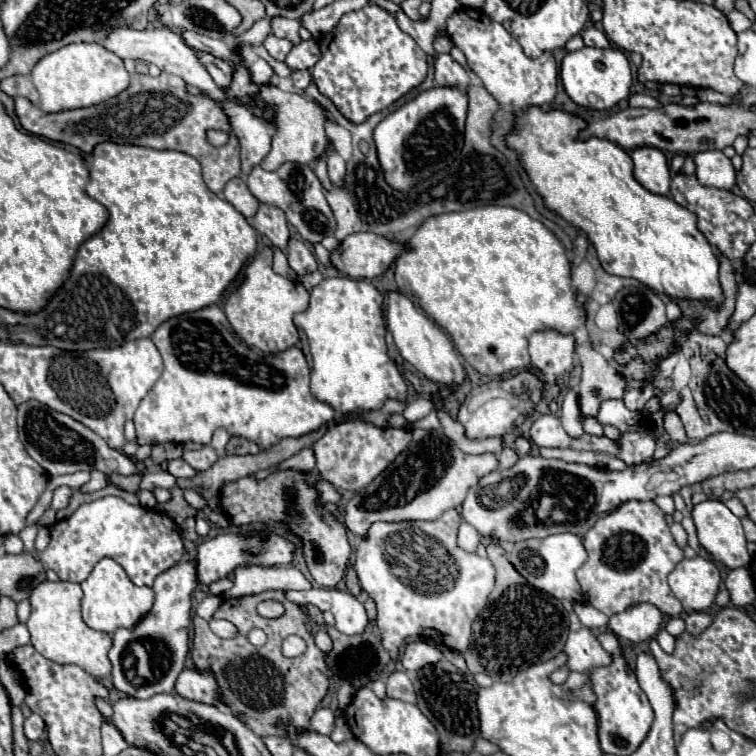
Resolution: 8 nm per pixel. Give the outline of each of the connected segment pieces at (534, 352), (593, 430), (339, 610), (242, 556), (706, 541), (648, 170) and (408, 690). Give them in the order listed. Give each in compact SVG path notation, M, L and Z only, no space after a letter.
M554 329L536 331L528 341L532 363L544 377L558 377L572 371L574 335L564 335Z
M590 341L576 345L576 355L582 367L582 381L578 391L582 427L590 435L602 435L602 425L598 423L600 403L612 397L622 399L628 381L600 355L600 351Z
M312 587L308 591L286 591L286 599L296 605L316 605L320 611L330 611L336 619L336 629L346 635L362 633L368 625L364 605L348 591Z
M218 535L214 539L206 539L198 545L198 553L196 553L196 577L200 585L210 585L222 577L228 577L234 567L238 565L264 565L264 567L272 567L272 565L286 565L292 561L292 551L294 545L280 537L280 535L270 535L268 541L262 541L260 537L248 537L248 539L240 539L238 535Z
M706 499L704 503L694 505L692 509L692 519L698 529L698 539L700 545L720 563L724 563L728 569L736 567L746 567L750 565L750 553L746 551L746 539L742 531L740 519L720 501L720 499Z
M634 149L630 153L634 161L634 177L640 185L644 185L648 191L666 195L670 189L670 169L666 155L660 149Z
M394 671L388 677L386 685L388 685L388 697L394 697L394 699L400 699L406 703L416 703L412 681L404 671Z

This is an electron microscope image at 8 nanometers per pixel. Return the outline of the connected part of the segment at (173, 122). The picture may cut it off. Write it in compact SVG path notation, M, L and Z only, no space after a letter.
M160 73L158 77L150 75L132 75L132 83L114 99L104 103L70 109L60 113L44 113L32 101L24 97L14 97L16 113L20 117L20 125L40 137L50 141L60 141L78 147L84 153L92 153L94 145L104 141L124 143L124 145L142 145L152 149L174 149L192 155L202 165L204 183L212 193L222 193L224 185L240 175L240 145L238 137L230 137L224 147L212 147L206 141L208 129L220 129L230 133L230 121L226 121L226 113L222 113L222 105L218 101L210 101L210 97L192 95L186 89L186 83L180 77Z

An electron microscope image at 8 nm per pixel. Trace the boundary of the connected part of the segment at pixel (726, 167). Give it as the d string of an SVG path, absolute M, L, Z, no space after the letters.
M722 151L692 153L692 159L696 163L696 177L700 185L718 189L732 189L736 185L734 167Z

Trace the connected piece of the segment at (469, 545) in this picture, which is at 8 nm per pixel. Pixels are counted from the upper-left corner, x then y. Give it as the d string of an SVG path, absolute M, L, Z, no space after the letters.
M466 521L460 523L460 531L458 531L458 545L466 551L476 551L476 545L480 543L480 533Z

